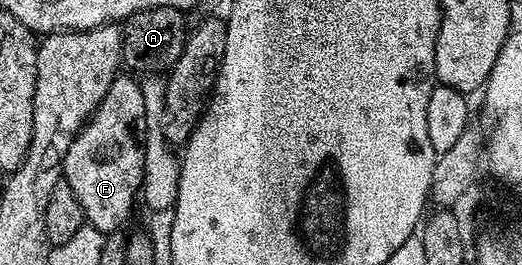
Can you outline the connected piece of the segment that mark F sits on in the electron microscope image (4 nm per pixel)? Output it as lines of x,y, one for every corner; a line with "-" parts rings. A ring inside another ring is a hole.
117,76
113,84
109,84
105,100
97,104
95,113
84,122
73,144
69,144
69,152
65,152
62,181
73,188
73,196
77,196
77,204
81,204
86,225
100,230
100,235
122,231
135,206
135,198
137,202
140,197
147,131
142,85
131,78

